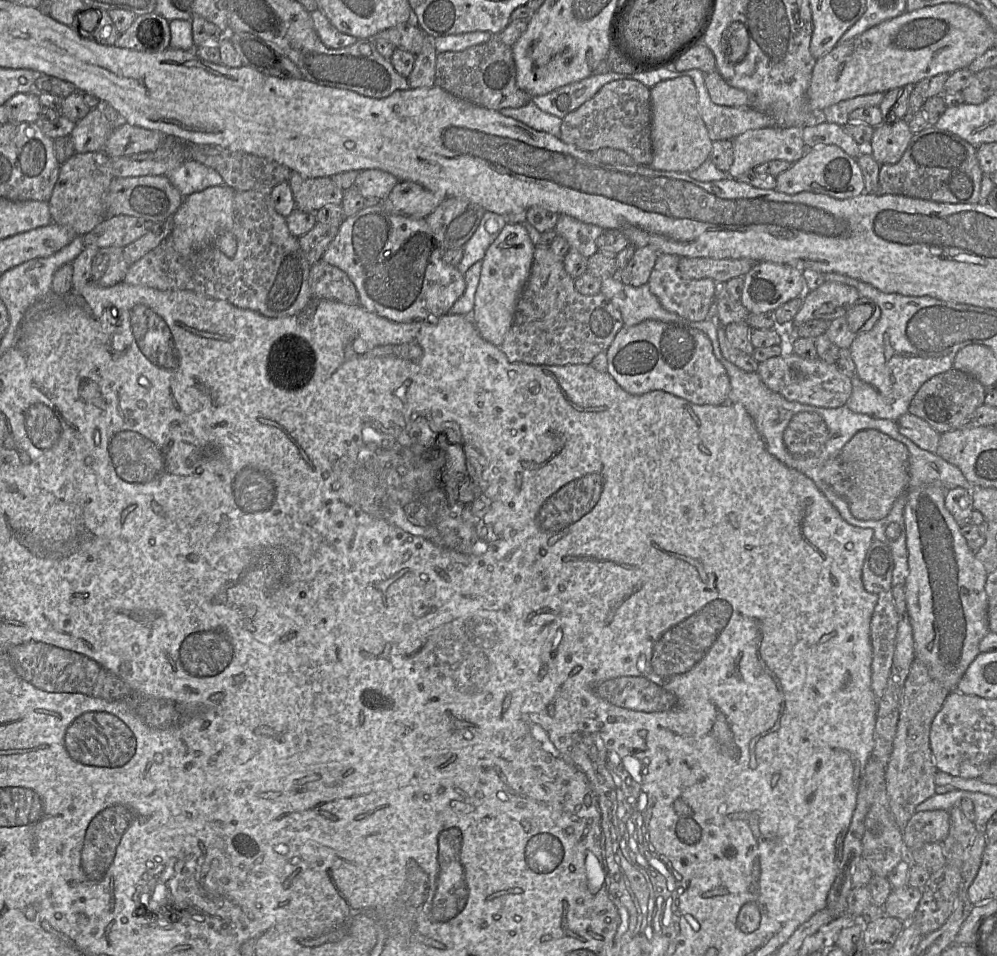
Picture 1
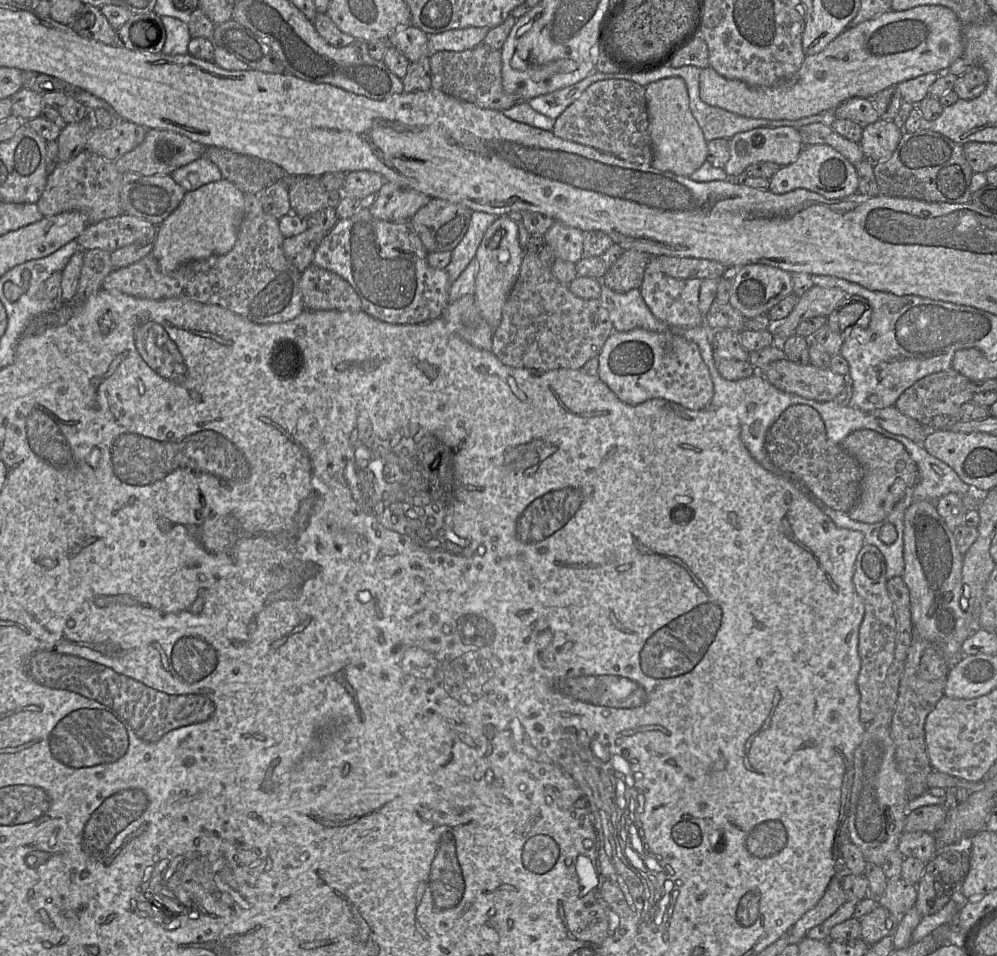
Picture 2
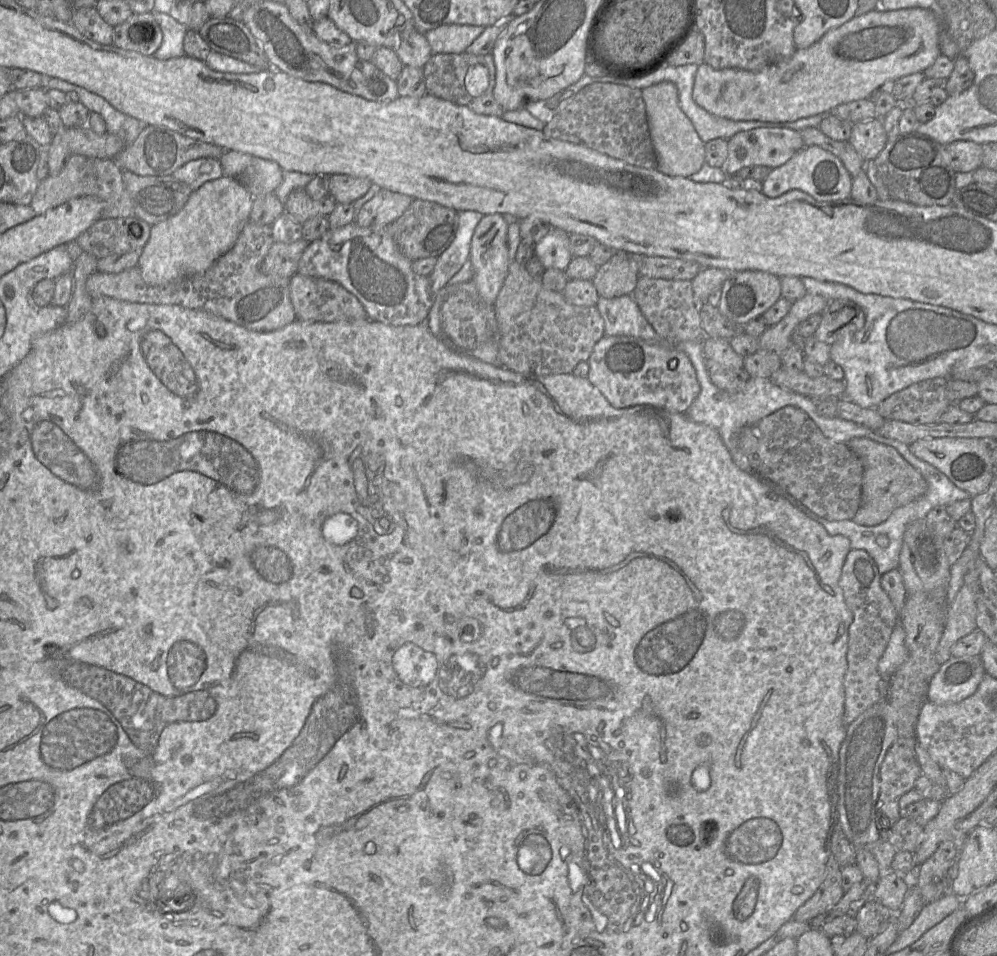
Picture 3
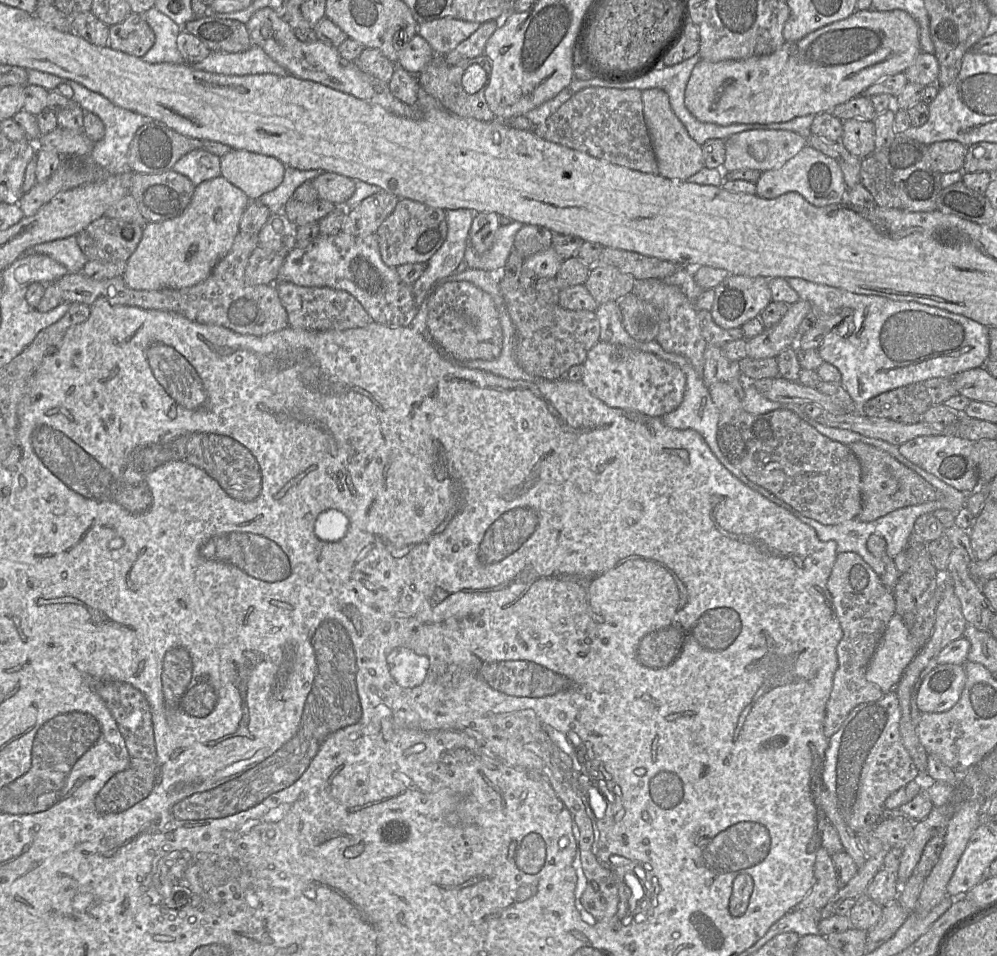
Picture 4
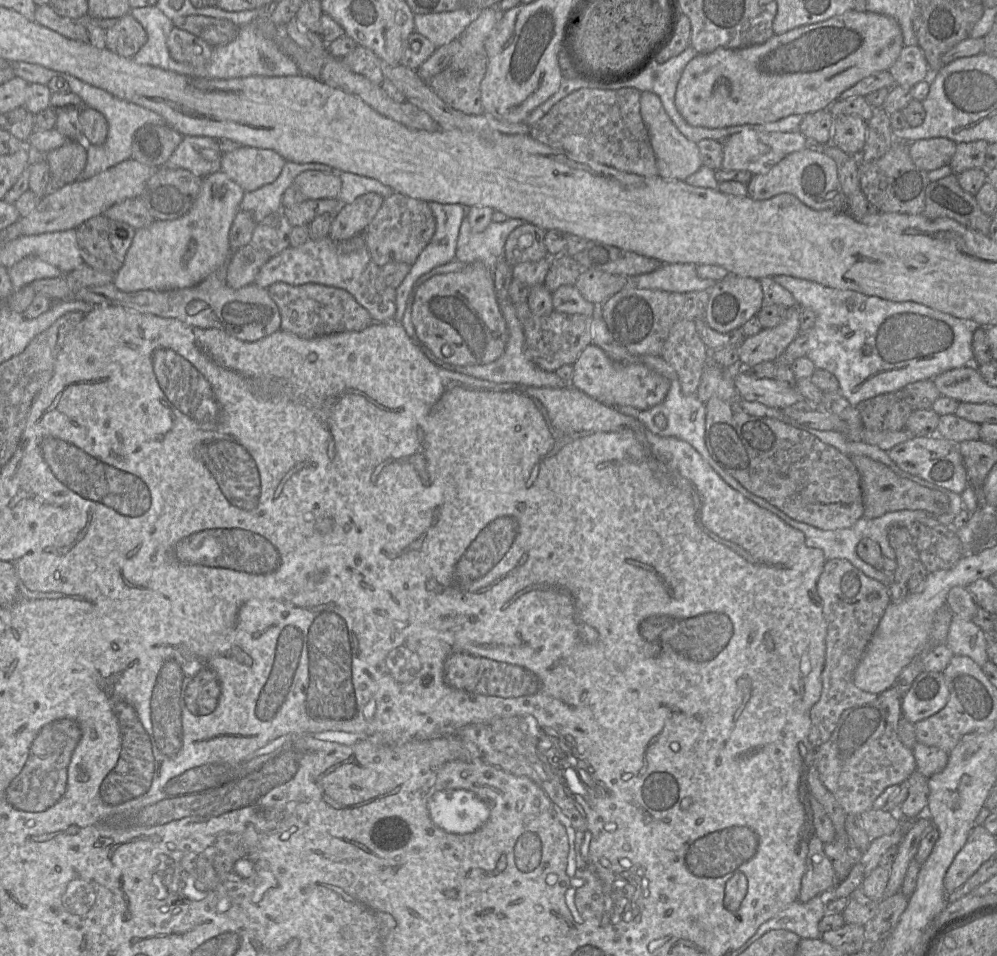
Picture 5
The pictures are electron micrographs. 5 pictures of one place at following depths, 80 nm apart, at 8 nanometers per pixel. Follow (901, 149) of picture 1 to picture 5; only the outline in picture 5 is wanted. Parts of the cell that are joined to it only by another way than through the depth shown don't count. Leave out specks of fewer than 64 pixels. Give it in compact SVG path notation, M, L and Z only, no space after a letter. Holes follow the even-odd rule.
M841 115L834 119L830 144L847 154L857 156L862 151L867 136L867 122L858 116Z

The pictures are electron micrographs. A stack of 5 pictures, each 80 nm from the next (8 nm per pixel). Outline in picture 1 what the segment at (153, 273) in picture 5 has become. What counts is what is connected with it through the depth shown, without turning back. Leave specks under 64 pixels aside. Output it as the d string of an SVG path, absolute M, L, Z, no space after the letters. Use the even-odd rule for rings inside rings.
M223 184L185 197L181 206L172 215L173 228L166 240L169 240L180 253L216 247L227 257L233 257L237 250L237 239L234 235L234 196L235 191Z

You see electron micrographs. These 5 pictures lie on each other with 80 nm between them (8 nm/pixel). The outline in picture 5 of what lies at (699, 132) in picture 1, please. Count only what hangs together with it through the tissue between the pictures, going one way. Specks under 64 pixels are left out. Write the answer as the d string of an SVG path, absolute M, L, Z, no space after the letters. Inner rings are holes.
M650 91L642 92L640 114L649 134L660 177L684 181L703 166L697 143L687 139L678 130L666 113L659 96Z

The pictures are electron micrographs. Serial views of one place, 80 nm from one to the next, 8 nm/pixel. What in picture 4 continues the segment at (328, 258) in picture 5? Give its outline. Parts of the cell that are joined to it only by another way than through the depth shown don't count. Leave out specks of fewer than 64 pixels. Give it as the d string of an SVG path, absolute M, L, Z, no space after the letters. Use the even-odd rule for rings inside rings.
M339 232L335 235L318 236L305 247L295 247L286 254L276 282L291 282L299 286L330 287L344 290L360 302L374 322L388 326L408 327L418 313L412 284L403 282L396 269L383 262L376 233L352 236Z

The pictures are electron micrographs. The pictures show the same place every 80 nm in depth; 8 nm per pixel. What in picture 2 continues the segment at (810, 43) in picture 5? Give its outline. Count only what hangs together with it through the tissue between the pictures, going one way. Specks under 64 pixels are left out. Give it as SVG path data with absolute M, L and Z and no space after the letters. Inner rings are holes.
M922 5L905 11L888 11L882 15L848 28L823 51L805 57L800 69L789 79L771 87L754 87L739 80L730 80L712 67L703 68L699 76L701 100L737 115L770 120L797 120L833 111L851 98L872 99L880 91L927 73L942 73L963 57L963 25L956 13L940 5Z

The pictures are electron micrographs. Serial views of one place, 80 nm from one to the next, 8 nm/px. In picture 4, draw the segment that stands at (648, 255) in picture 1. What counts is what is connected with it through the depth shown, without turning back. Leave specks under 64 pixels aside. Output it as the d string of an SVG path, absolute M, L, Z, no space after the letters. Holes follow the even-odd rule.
M613 266L591 268L584 285L598 305L617 301L634 290L636 279Z

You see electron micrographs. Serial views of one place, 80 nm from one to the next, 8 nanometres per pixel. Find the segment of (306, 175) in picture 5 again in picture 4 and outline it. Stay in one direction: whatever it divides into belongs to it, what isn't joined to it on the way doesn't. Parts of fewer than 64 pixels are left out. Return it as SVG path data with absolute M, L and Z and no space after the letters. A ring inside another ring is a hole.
M325 172L312 181L319 200L344 205L355 192L355 180L341 174Z

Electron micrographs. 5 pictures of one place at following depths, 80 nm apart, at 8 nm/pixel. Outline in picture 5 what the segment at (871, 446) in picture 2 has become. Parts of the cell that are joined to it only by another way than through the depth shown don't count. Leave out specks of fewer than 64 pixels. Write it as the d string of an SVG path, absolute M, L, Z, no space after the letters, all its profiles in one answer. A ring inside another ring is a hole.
M853 456L852 459L860 475L866 518L877 518L885 513L900 510L922 510L935 517L948 512L949 499L944 493L902 478L885 464L867 456Z

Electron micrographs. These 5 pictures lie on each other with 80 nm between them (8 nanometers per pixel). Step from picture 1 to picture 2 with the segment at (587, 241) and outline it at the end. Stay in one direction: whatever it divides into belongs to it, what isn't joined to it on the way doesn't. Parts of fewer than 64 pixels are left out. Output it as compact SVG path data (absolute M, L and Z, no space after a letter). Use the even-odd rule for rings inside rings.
M554 222L552 227L544 234L545 244L552 248L557 259L576 263L583 257L584 232Z

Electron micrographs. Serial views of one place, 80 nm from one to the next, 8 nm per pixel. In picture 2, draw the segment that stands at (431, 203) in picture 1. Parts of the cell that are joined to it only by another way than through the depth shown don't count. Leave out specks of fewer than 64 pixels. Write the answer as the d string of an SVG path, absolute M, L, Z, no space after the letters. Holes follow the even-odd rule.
M385 183L375 196L369 211L379 220L409 221L432 198L415 190Z

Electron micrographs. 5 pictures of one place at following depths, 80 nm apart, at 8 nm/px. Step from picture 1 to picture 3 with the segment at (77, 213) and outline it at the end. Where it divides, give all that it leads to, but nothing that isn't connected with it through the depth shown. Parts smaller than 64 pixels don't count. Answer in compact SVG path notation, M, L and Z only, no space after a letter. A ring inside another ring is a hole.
M72 154L58 174L48 175L40 181L30 206L40 215L70 199L94 196L104 202L101 218L134 217L134 205L123 182L123 171L115 159Z

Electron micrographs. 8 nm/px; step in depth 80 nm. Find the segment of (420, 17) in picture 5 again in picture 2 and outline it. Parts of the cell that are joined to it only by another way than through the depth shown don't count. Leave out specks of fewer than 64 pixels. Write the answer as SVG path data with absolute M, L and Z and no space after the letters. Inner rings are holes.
M467 27L428 35L430 54L435 51L471 50L483 44L489 30L490 28L487 27Z

